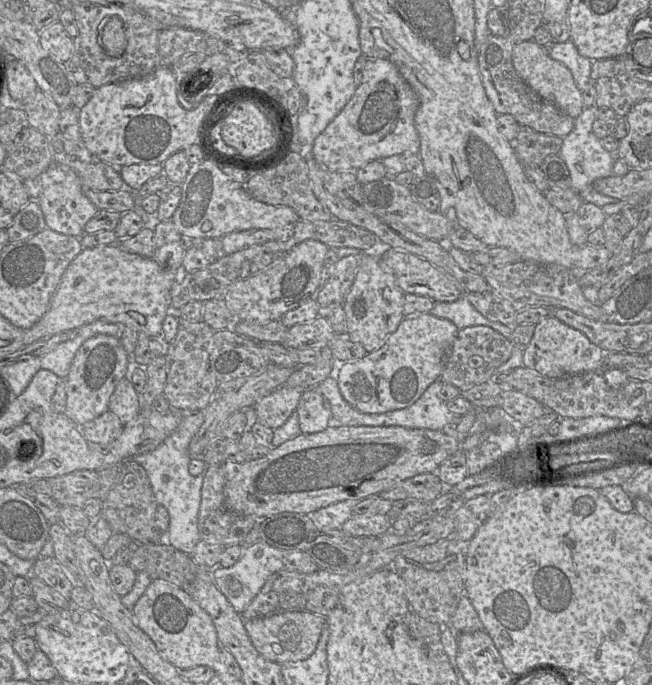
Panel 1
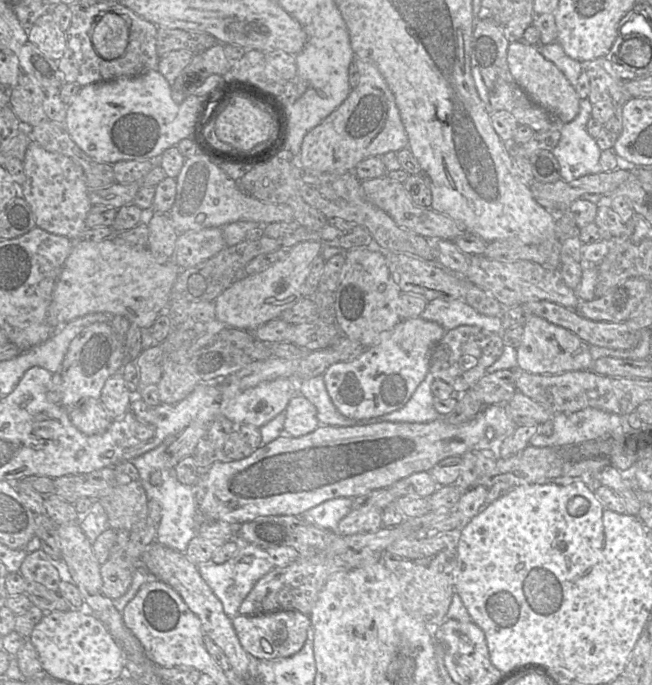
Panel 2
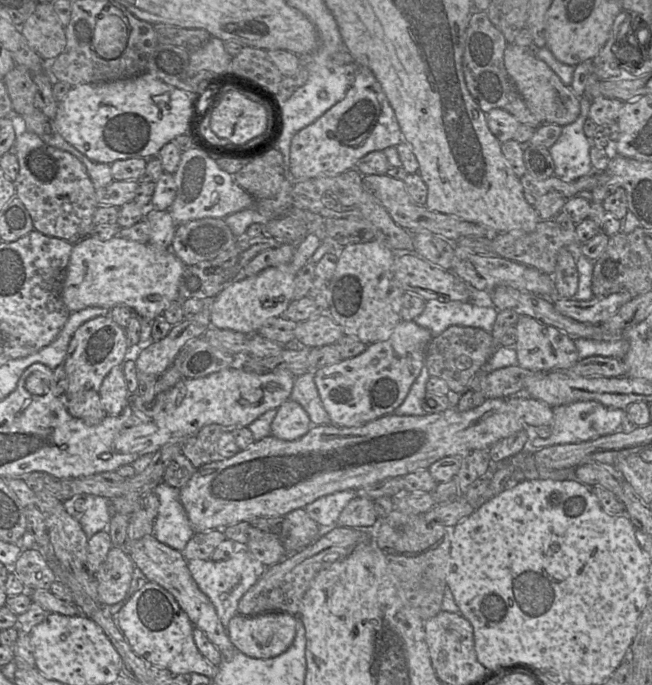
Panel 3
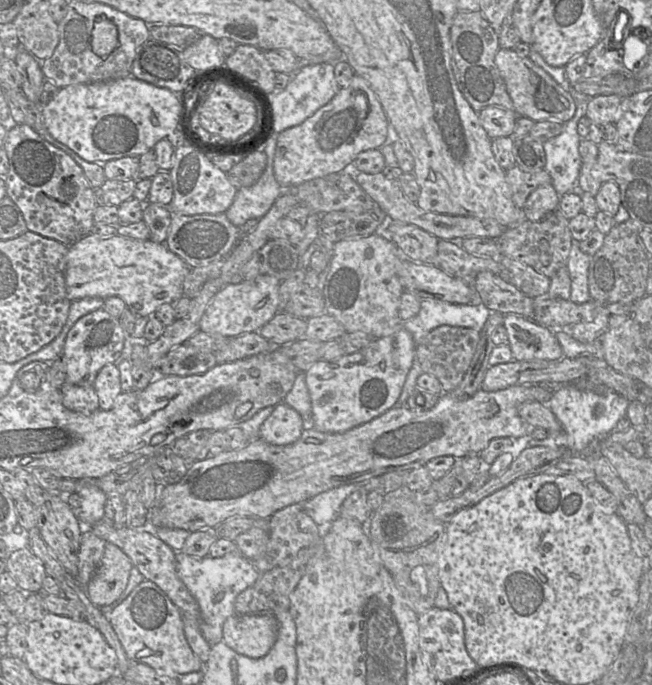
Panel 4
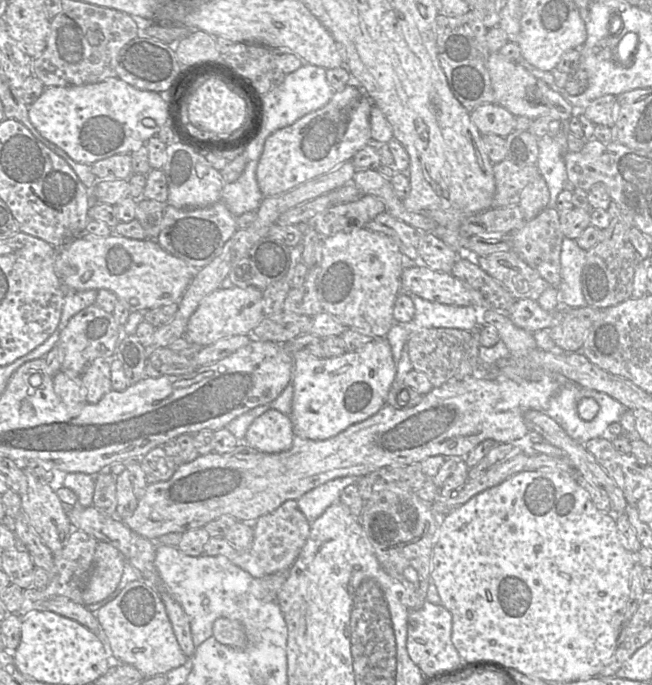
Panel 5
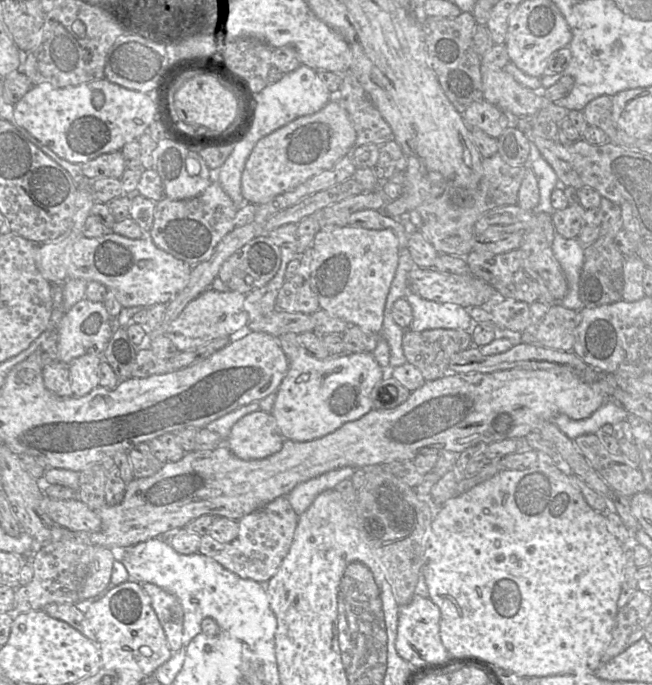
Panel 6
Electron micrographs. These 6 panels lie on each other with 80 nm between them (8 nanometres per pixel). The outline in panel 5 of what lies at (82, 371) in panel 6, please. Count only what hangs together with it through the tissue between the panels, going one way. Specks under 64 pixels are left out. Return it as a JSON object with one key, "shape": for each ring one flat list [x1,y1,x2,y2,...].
{"shape":[[102,358,94,360,81,374,81,380,87,390,87,402,98,403,112,390,109,360]]}

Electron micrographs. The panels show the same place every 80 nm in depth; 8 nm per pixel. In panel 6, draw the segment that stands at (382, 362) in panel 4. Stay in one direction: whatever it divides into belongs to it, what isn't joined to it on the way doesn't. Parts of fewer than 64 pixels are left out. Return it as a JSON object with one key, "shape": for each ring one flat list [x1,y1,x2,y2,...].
{"shape":[[283,334,277,340,289,360,289,370,275,392,271,414,285,440,306,442,321,438,340,428,343,424,358,420,372,407,371,393,384,377,386,370,377,363,372,353,344,353,319,360,308,354,298,343,297,334]]}

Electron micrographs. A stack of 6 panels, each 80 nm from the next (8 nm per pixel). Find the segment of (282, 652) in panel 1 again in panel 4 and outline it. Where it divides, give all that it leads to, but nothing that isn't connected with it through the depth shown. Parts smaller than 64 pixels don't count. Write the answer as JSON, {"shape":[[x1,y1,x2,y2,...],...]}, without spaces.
{"shape":[[273,614,238,615,226,619,222,642,249,658,266,656,276,642,278,621]]}

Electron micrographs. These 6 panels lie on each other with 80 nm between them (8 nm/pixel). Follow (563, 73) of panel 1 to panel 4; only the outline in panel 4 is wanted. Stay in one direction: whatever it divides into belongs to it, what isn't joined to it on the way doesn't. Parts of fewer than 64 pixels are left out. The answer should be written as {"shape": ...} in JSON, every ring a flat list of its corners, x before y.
{"shape":[[500,48,495,55,494,62,518,116,525,116,534,122,547,120,562,123,566,123,574,116,577,102,570,92,565,91,561,85,529,57,521,57,512,49]]}

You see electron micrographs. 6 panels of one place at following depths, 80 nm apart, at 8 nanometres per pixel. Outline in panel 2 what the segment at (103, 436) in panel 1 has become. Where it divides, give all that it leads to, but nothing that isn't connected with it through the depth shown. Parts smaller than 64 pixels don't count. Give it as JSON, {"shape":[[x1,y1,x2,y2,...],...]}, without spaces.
{"shape":[[89,398,81,406,65,410,71,423,85,435,96,435,104,432,114,420,100,398]]}

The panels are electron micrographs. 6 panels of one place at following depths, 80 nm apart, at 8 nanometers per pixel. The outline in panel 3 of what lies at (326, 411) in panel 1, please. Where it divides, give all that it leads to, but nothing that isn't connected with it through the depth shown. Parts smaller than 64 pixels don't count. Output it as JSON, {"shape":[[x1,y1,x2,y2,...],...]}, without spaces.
{"shape":[[289,399,277,409,271,424,271,436,294,441,308,433,311,427,312,422,305,409]]}

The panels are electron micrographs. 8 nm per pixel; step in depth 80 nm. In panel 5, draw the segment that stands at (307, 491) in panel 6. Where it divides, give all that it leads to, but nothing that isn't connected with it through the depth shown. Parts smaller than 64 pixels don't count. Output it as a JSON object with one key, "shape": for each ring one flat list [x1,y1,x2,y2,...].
{"shape":[[345,476,329,480,302,495,297,504,307,520,312,523,325,510,340,501,340,495,348,485,356,485,359,476]]}

